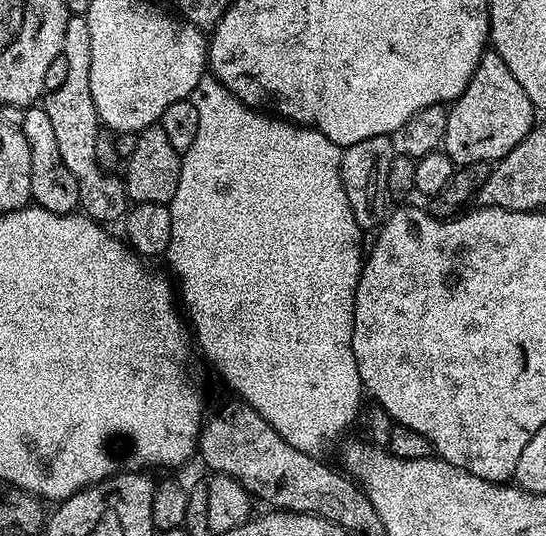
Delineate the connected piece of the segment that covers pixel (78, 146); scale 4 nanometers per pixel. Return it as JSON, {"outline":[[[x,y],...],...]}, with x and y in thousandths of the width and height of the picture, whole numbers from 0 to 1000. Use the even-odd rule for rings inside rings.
{"outline":[[[125,30],[114,103],[126,125],[121,131],[119,155],[84,175],[75,201],[97,228],[97,246],[104,250],[104,274],[112,282],[119,312],[126,312],[134,334],[141,334],[150,396],[168,412],[216,414],[233,401],[236,369],[227,332],[205,326],[178,304],[176,269],[178,252],[185,246],[185,228],[170,200],[170,170],[163,170],[163,118],[170,110],[170,78],[163,75],[158,30]]]}

